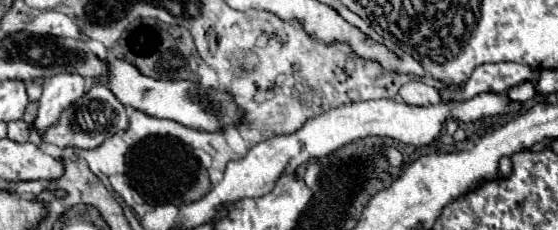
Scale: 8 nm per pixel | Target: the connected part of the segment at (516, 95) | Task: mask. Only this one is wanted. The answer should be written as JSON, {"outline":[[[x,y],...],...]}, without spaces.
{"outline":[[[521,83],[521,85],[513,87],[513,89],[509,89],[509,97],[513,101],[527,101],[533,95],[535,95],[535,87],[531,83]]]}

